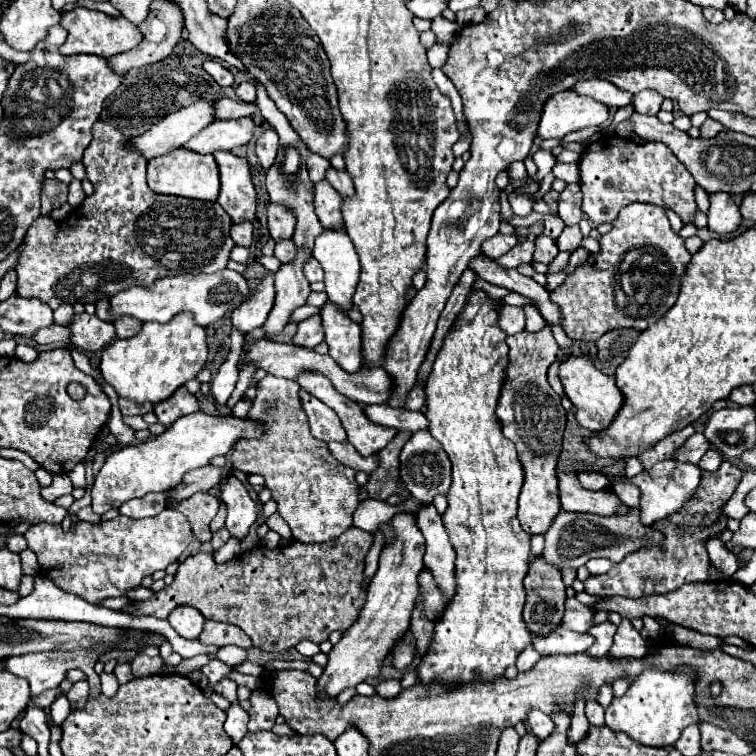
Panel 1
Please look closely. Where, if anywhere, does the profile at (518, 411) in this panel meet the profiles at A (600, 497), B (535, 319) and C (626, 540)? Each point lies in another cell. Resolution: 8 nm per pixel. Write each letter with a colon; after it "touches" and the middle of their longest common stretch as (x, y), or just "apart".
A: touches (558, 490)
B: touches (536, 330)
C: touches (551, 521)

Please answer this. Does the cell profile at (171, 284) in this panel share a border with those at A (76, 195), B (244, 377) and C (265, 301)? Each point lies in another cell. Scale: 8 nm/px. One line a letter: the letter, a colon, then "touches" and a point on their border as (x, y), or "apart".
A: apart
B: apart
C: touches (240, 304)

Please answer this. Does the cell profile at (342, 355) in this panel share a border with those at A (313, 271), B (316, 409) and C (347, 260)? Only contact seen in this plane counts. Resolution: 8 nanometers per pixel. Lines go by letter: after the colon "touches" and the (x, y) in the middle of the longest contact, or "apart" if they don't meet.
A: apart
B: apart
C: touches (337, 306)

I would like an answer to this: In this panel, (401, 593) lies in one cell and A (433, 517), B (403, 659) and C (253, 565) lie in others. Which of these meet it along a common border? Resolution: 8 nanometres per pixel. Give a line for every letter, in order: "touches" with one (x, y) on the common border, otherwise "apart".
A: touches (424, 543)
B: touches (395, 645)
C: touches (359, 611)

